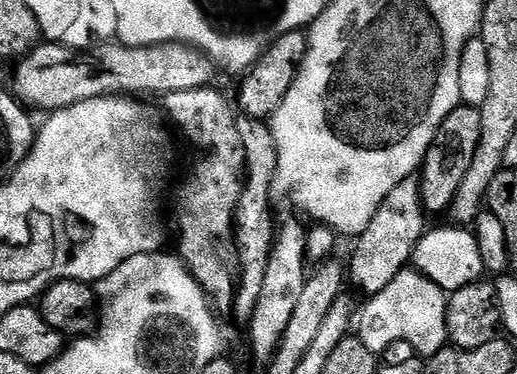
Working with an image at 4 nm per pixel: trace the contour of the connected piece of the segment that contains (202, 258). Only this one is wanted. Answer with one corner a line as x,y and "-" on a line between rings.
215,86
174,92
162,97
161,104
165,116
167,111
166,119
171,119
199,151
175,204
175,224
179,227
177,255
207,296
212,309
227,314
232,311
237,276
223,257
223,239
232,235
235,208
241,198
247,170
245,150
237,132
237,112
232,101
230,104

